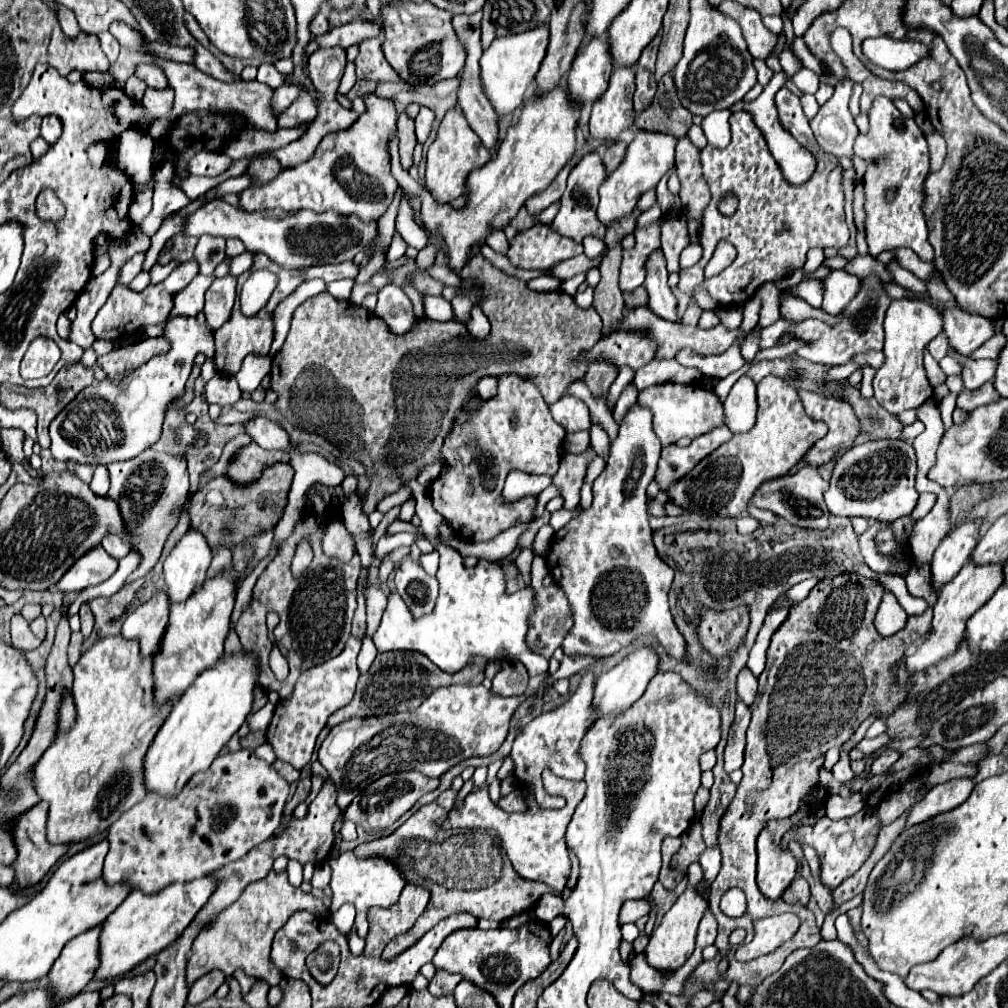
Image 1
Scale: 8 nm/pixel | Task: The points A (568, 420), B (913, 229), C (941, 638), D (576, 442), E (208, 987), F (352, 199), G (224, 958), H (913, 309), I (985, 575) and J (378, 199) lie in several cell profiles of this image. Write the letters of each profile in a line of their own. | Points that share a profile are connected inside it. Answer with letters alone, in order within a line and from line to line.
A
B
C I
D
E
F J
G
H

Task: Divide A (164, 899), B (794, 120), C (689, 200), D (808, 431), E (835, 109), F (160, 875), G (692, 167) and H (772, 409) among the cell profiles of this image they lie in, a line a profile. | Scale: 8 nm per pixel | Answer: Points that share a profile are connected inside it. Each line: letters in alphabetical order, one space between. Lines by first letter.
A
B
C G
D H
E
F

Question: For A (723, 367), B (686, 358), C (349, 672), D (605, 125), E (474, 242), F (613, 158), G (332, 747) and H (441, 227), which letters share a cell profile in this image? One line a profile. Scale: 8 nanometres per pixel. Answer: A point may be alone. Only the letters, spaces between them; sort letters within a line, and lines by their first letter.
A B
C
D
E H
F
G

